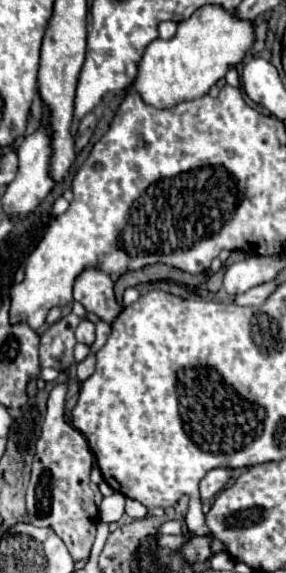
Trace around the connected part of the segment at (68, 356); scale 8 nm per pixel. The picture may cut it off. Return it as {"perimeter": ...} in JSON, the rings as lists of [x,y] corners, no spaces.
{"perimeter":[[[68,313],[58,323],[50,325],[50,329],[40,339],[40,363],[44,367],[68,369],[74,363],[74,329],[78,327],[80,317]]]}

